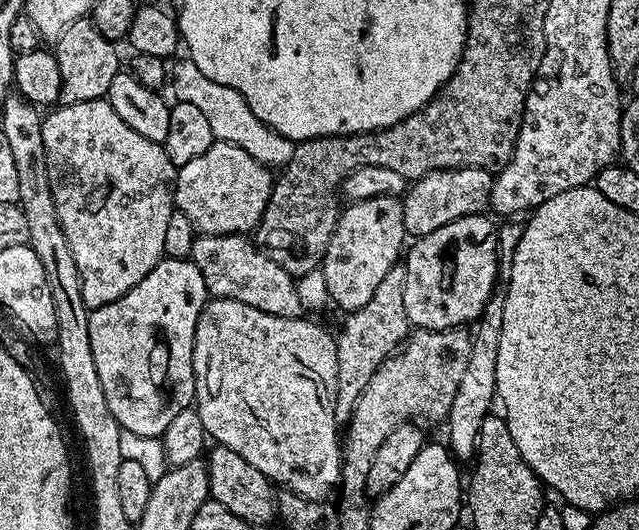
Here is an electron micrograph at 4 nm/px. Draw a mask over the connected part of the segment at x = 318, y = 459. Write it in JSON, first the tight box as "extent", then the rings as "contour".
{"extent":[193,298,342,500],"contour":[[[213,298],[205,303],[203,312],[199,316],[199,324],[195,324],[195,344],[193,345],[193,375],[195,376],[195,388],[193,393],[195,395],[195,409],[199,412],[199,420],[203,420],[203,428],[206,435],[216,445],[226,446],[231,448],[231,452],[239,452],[239,456],[243,456],[243,460],[247,460],[247,464],[259,468],[259,472],[263,472],[263,476],[267,476],[270,482],[276,484],[278,487],[286,490],[291,490],[301,496],[307,496],[311,500],[325,500],[330,497],[329,493],[336,491],[341,484],[341,443],[342,439],[339,437],[339,423],[337,420],[337,343],[332,333],[328,334],[321,326],[316,326],[313,322],[308,322],[308,317],[302,316],[300,318],[284,318],[283,316],[271,316],[267,312],[259,312],[259,308],[251,308],[247,304],[243,304],[239,300],[227,300],[226,298]]]}

